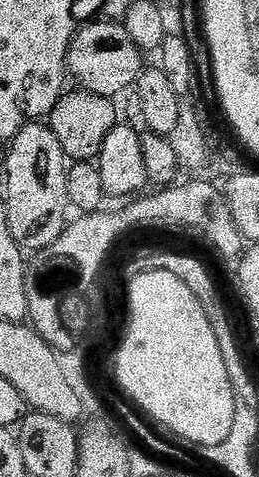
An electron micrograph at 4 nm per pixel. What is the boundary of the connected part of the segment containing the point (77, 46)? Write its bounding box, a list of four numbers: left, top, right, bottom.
[68,21,145,99]

